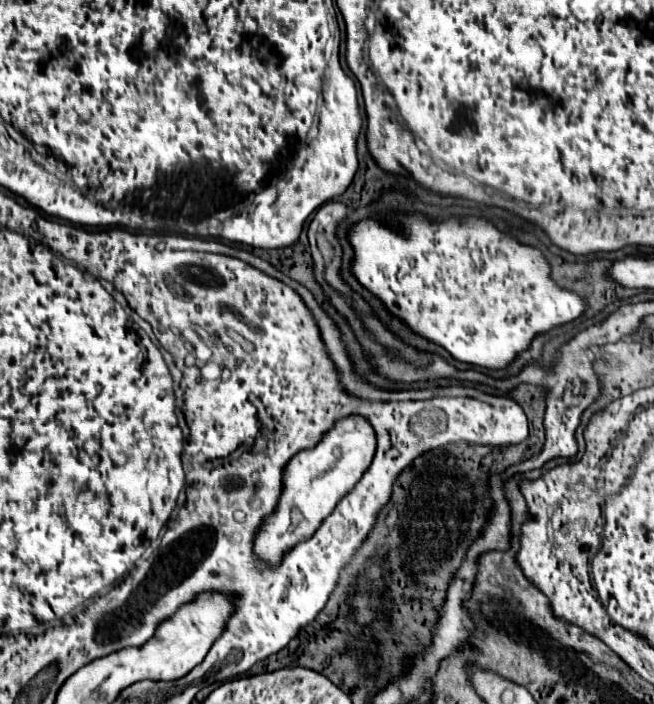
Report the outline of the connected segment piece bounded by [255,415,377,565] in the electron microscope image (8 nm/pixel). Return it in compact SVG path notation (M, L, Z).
M351 415L335 421L335 427L331 427L315 447L295 453L283 469L279 505L275 505L275 513L267 517L263 529L255 533L255 557L259 557L259 561L267 561L267 565L279 565L279 561L283 561L283 553L287 553L291 545L307 541L313 529L333 513L341 497L347 495L367 471L373 461L375 447L377 437L371 423L365 417Z

